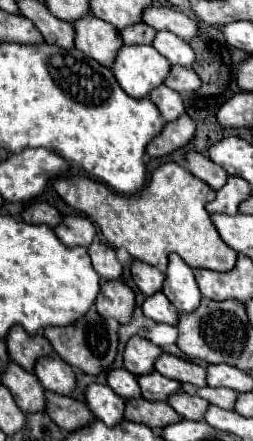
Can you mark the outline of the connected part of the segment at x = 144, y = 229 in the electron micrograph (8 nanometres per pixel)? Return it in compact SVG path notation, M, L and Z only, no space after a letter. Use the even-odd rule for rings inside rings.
M175 162L161 164L151 174L151 182L145 190L135 196L117 194L103 182L81 176L63 176L63 180L55 180L53 186L73 210L81 212L101 228L105 240L113 248L123 246L135 260L151 264L161 272L167 270L169 254L173 252L191 268L213 272L229 272L235 268L235 250L223 242L211 214L205 210L205 204L215 200L215 190Z

